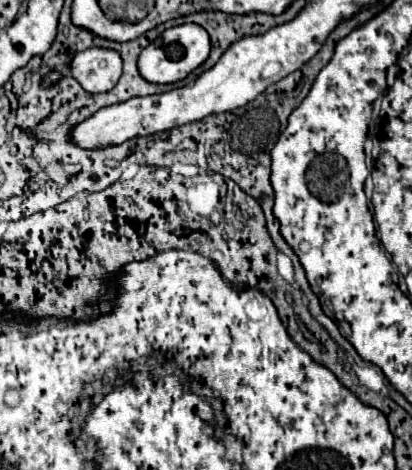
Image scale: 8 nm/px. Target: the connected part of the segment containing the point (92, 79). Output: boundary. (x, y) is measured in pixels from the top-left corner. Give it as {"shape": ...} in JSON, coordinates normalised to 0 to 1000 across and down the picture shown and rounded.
{"shape":[[[214,102],[175,123],[175,162],[223,200],[262,196],[296,157],[296,123],[267,102]]]}

